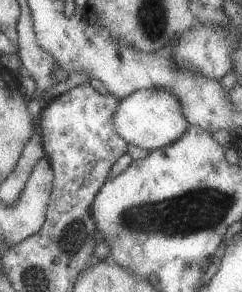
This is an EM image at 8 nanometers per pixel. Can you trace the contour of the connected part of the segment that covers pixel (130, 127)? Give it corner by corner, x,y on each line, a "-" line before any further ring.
141,89
118,99
116,112
112,116
112,124
126,145
132,144
132,146
146,148
146,150
164,148
169,144
174,144
189,126
182,116
182,110
176,98
163,89

